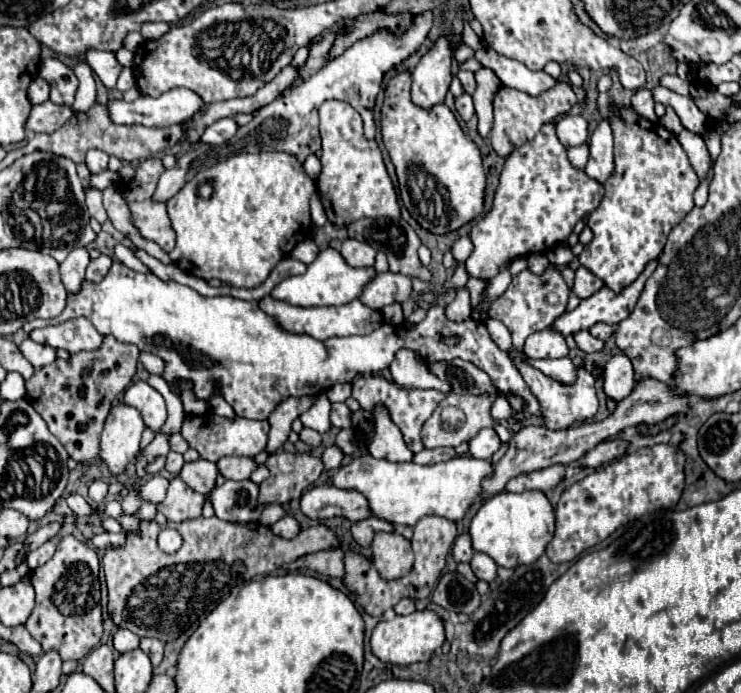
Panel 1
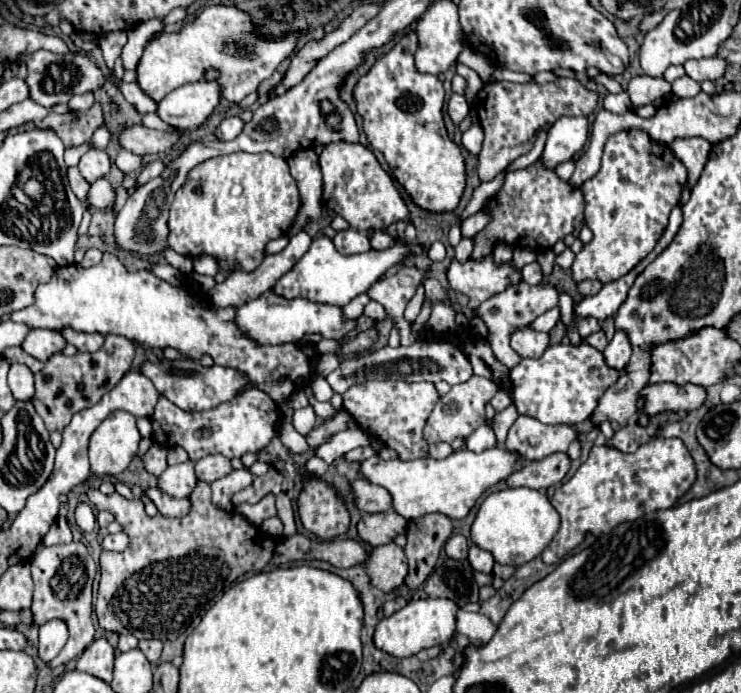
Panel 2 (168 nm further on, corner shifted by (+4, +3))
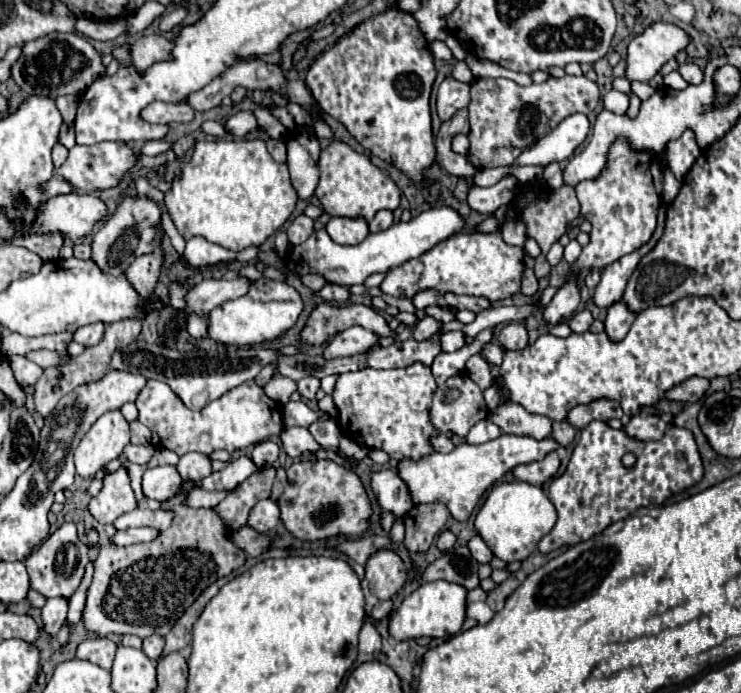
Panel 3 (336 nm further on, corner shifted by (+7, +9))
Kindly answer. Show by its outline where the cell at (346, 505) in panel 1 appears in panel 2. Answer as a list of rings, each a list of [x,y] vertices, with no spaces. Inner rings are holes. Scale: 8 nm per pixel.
[[[357,478],[353,482],[353,490],[355,490],[357,506],[363,512],[389,512],[393,508],[391,494],[383,486],[371,484],[365,478]]]

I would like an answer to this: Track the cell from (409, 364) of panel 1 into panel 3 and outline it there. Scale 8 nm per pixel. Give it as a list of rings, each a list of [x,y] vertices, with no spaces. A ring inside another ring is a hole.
[[[486,328],[486,330],[482,330],[482,332],[476,336],[476,340],[474,340],[472,344],[464,346],[462,350],[450,352],[450,354],[448,354],[448,352],[442,352],[440,356],[436,356],[436,360],[434,360],[434,364],[432,364],[432,374],[434,374],[434,378],[436,378],[436,384],[444,384],[450,376],[462,374],[466,360],[468,360],[470,356],[478,354],[480,348],[482,348],[486,342],[492,340],[492,336],[494,336],[494,328]]]

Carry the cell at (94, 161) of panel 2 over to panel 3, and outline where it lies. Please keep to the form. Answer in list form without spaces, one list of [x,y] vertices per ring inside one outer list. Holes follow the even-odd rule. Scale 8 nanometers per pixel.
[[[98,142],[92,146],[74,146],[70,150],[68,160],[62,164],[60,172],[66,180],[70,180],[78,192],[88,194],[88,192],[96,192],[96,190],[106,190],[118,184],[118,180],[122,178],[122,174],[134,166],[134,154],[132,150],[124,144],[124,142]]]

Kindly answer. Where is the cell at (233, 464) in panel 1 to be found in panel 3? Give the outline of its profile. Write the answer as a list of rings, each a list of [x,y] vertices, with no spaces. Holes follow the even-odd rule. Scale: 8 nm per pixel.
[[[188,452],[180,458],[176,468],[184,480],[204,480],[212,474],[212,460],[202,452]]]

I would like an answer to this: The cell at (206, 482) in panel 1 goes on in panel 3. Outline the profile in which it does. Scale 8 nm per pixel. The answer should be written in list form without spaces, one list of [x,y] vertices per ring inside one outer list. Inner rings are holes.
[[[158,466],[148,468],[142,476],[142,490],[146,498],[166,500],[172,498],[182,486],[182,476],[178,476],[176,466]]]

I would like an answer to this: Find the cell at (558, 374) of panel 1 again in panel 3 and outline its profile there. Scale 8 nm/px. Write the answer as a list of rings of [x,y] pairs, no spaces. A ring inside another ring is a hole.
[[[484,344],[482,348],[482,356],[488,364],[494,364],[494,366],[500,366],[502,364],[502,356],[504,356],[504,350],[500,344]]]

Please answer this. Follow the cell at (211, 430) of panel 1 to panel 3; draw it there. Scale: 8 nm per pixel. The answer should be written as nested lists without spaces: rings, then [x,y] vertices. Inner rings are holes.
[[[148,380],[144,390],[140,392],[138,400],[138,420],[150,428],[156,444],[162,444],[164,448],[176,452],[178,456],[184,456],[186,452],[202,452],[212,454],[216,450],[240,450],[258,442],[264,442],[272,436],[278,436],[284,428],[282,424],[282,406],[274,404],[264,394],[264,388],[258,386],[254,380],[248,380],[218,400],[210,402],[202,410],[194,412],[184,406],[184,402],[170,390],[168,384],[158,380]]]

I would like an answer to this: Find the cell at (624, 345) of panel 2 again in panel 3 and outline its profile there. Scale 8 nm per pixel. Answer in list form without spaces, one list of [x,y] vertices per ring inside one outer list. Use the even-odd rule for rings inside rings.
[[[622,302],[612,304],[610,310],[608,310],[608,316],[606,316],[606,320],[604,320],[604,324],[606,324],[606,334],[610,336],[610,340],[614,340],[614,342],[624,340],[624,336],[628,334],[634,318],[636,318],[636,316],[634,316]]]

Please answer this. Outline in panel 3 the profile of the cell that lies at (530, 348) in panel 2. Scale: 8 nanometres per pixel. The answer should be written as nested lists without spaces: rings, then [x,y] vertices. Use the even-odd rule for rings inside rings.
[[[514,322],[514,324],[508,324],[500,330],[498,340],[506,350],[522,350],[528,346],[530,336],[528,336],[528,330],[522,322]]]

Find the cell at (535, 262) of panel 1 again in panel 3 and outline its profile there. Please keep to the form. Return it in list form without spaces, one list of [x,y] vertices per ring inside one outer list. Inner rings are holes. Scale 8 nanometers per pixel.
[[[526,268],[522,274],[522,294],[536,294],[538,292],[538,278],[532,268]]]

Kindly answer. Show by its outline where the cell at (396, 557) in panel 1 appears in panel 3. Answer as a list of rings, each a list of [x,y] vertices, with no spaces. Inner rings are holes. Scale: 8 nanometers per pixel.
[[[382,548],[366,562],[368,588],[380,600],[392,598],[406,582],[406,566],[392,548]]]

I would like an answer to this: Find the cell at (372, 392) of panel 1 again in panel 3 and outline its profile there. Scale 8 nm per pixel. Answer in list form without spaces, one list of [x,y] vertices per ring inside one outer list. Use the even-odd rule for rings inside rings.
[[[412,364],[410,368],[402,370],[364,368],[360,372],[340,374],[332,398],[338,408],[338,424],[344,436],[368,448],[380,448],[394,462],[398,462],[402,458],[420,460],[432,454],[428,438],[438,434],[428,418],[434,392],[436,382],[430,368]]]

